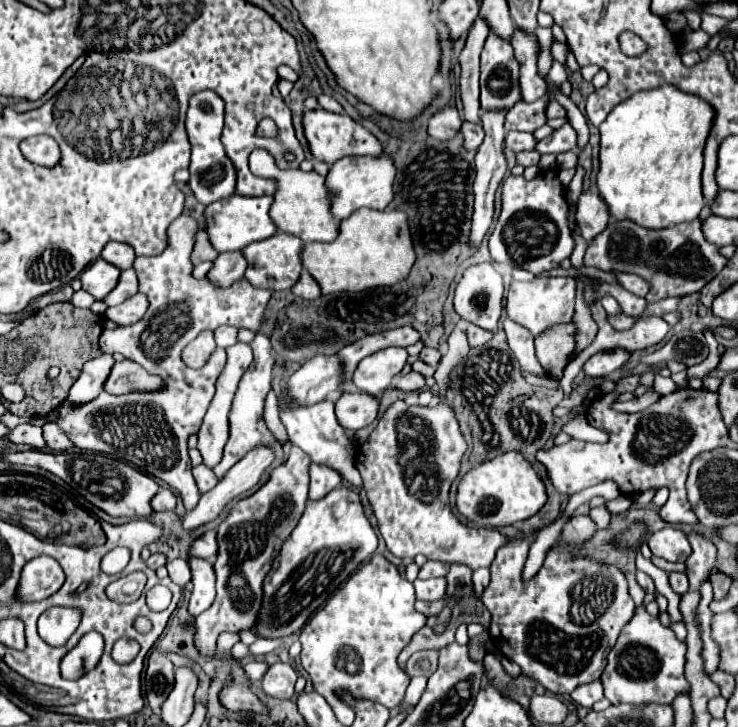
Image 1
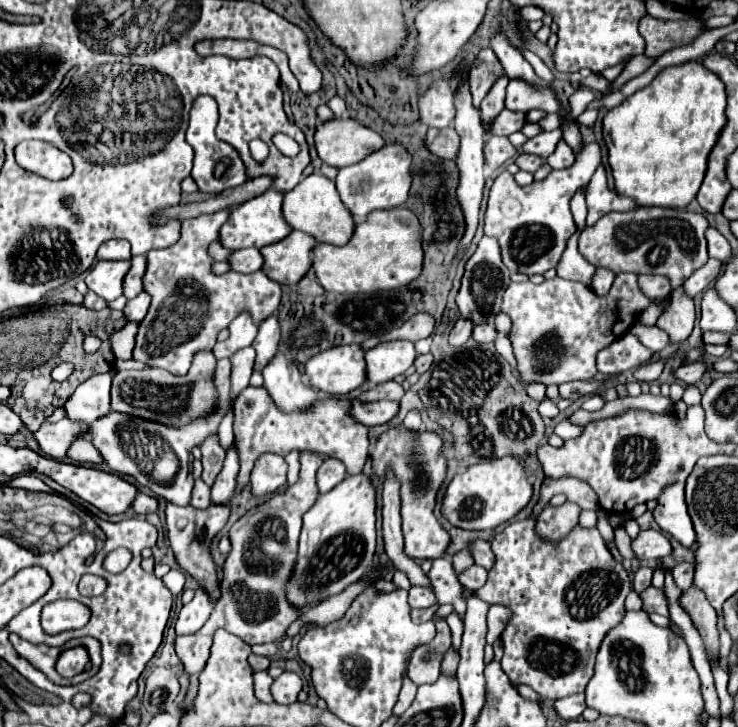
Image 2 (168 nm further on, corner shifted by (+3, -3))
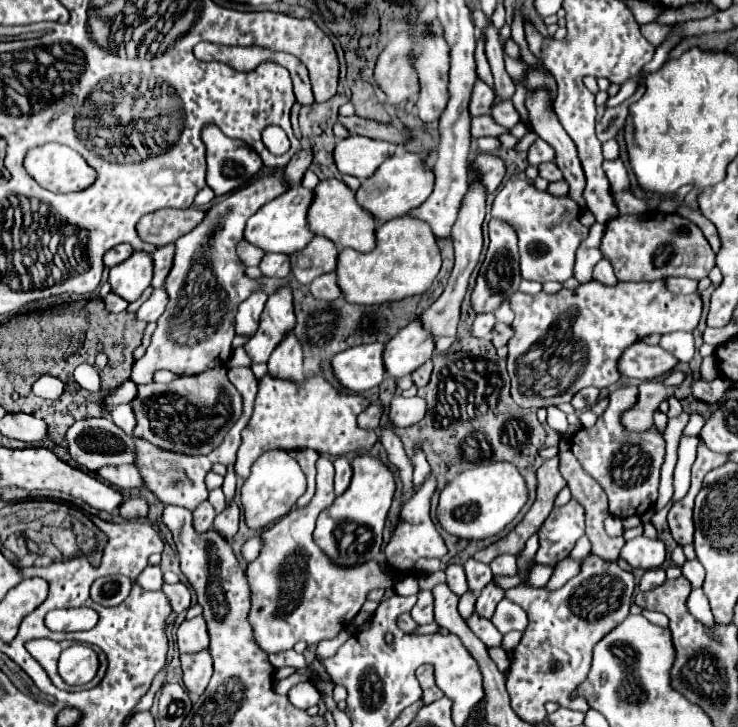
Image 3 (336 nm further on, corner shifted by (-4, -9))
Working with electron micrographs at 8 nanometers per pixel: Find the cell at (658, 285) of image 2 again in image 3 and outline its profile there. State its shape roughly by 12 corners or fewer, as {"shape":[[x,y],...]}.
{"shape":[[668,277],[674,293],[696,293],[698,281],[688,277]]}

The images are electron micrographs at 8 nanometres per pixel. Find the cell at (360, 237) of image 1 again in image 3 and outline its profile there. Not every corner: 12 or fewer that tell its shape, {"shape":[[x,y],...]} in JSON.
{"shape":[[426,221],[378,227],[370,253],[342,249],[346,301],[380,305],[420,295],[440,271]]}

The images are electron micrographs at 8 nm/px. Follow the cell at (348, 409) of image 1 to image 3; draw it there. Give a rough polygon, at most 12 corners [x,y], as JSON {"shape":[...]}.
{"shape":[[394,397],[390,419],[410,427],[426,415],[420,397]]}

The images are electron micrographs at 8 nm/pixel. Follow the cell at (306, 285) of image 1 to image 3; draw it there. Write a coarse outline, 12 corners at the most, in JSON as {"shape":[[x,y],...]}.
{"shape":[[336,273],[310,283],[314,297],[334,301],[342,295]]}

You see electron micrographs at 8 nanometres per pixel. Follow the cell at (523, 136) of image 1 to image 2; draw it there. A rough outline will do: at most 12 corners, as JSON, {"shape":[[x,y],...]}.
{"shape":[[489,137],[485,161],[497,169],[517,155],[507,137]]}

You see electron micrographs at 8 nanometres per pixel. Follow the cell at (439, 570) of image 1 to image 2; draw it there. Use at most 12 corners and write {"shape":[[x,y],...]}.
{"shape":[[435,559],[427,577],[437,601],[463,619],[467,599],[451,561]]}

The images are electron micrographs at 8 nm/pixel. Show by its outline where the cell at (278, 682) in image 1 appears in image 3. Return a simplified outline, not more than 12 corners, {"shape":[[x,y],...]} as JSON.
{"shape":[[298,683],[288,699],[298,709],[318,705],[320,693],[312,683]]}

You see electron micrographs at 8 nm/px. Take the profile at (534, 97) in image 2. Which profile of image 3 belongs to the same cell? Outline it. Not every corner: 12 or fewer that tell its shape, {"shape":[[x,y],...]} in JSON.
{"shape":[[512,101],[492,105],[492,119],[506,129],[520,121]]}

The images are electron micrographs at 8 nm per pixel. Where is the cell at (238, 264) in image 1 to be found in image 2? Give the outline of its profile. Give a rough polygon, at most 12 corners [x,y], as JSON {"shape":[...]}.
{"shape":[[239,249],[229,255],[231,271],[259,271],[259,249]]}

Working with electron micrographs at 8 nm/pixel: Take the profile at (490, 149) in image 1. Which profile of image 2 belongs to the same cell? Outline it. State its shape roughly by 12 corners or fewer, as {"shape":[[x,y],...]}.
{"shape":[[507,77],[499,79],[479,107],[485,131],[505,109]]}

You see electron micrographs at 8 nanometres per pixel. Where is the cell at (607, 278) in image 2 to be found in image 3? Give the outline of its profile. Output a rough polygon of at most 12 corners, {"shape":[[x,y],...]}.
{"shape":[[606,257],[596,263],[594,279],[616,285],[612,265]]}

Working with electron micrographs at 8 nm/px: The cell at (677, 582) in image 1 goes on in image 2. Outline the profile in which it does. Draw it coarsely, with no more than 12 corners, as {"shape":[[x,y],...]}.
{"shape":[[693,565],[673,567],[675,585],[685,591],[693,583]]}

